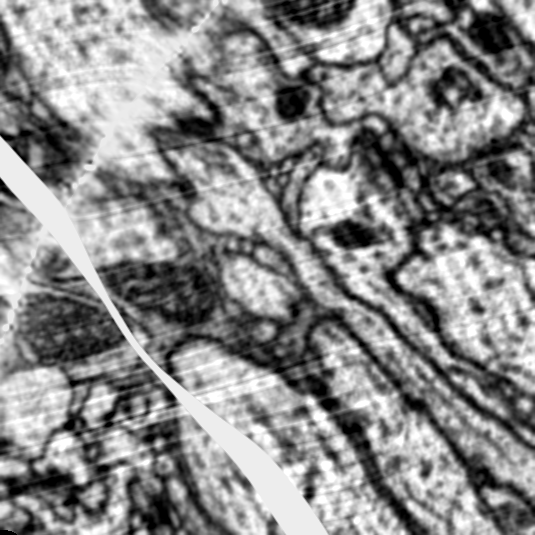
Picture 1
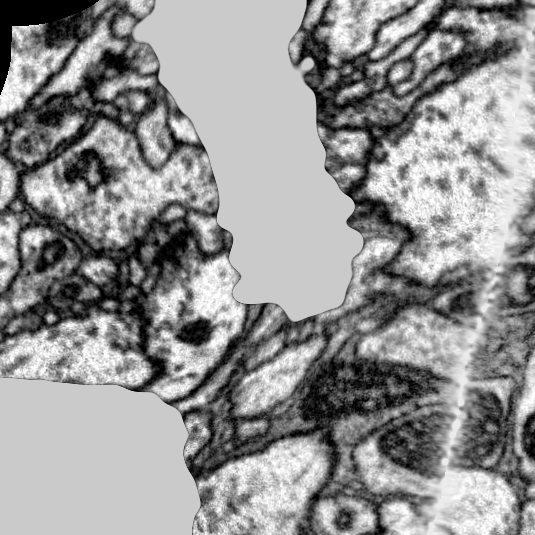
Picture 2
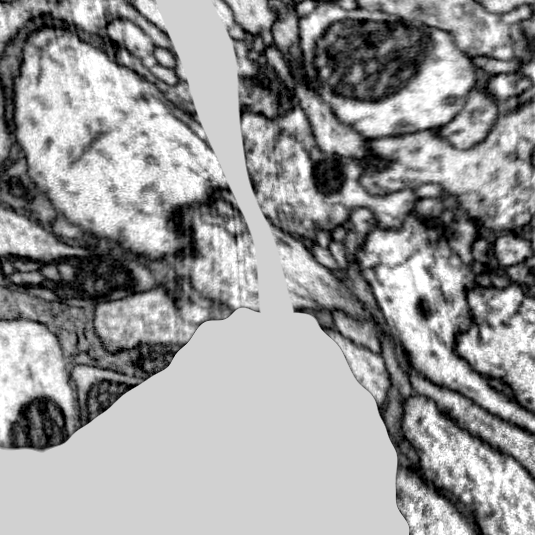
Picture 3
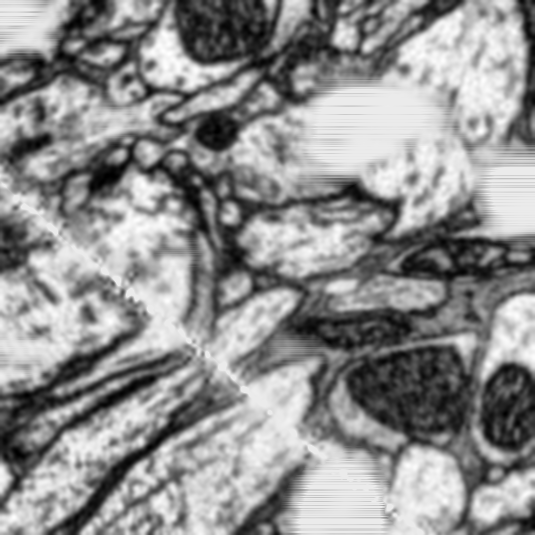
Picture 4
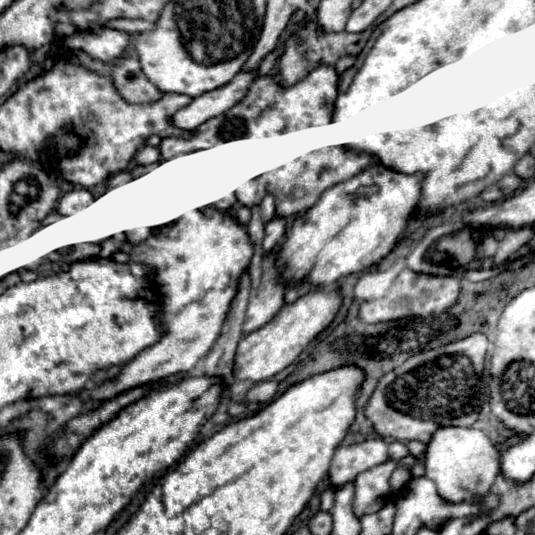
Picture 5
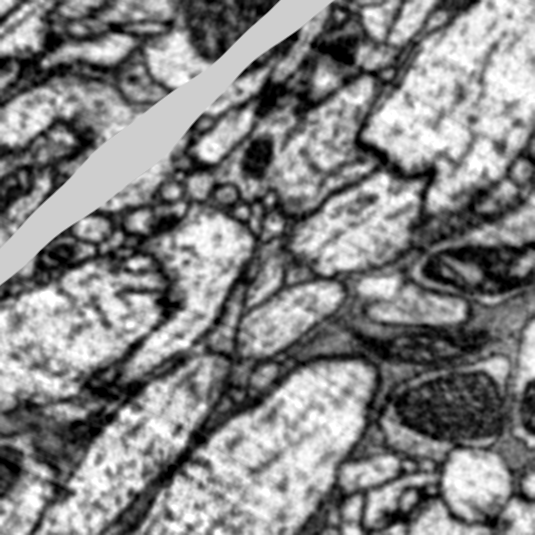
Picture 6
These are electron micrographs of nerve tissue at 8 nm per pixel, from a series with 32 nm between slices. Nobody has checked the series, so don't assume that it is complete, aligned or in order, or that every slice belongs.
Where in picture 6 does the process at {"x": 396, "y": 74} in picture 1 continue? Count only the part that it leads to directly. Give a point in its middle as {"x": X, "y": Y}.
{"x": 137, "y": 87}

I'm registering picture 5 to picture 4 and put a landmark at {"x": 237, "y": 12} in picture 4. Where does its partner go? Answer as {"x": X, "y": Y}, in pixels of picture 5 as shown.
{"x": 232, "y": 15}

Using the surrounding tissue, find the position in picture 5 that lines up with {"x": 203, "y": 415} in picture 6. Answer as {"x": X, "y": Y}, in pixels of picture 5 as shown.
{"x": 201, "y": 423}

